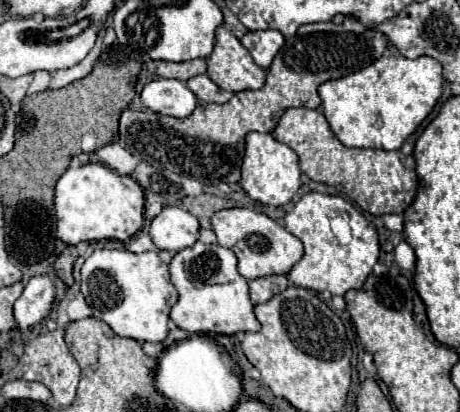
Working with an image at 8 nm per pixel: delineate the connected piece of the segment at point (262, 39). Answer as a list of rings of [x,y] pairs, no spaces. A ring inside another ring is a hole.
[[[263,29],[263,31],[247,31],[241,39],[241,45],[251,53],[253,61],[267,69],[277,55],[279,47],[283,45],[283,35],[275,29]]]

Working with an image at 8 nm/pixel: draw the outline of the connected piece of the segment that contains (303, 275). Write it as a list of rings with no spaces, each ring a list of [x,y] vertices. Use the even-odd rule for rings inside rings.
[[[317,191],[305,193],[289,213],[283,217],[283,227],[293,233],[305,247],[303,257],[291,267],[287,279],[297,287],[313,289],[313,291],[329,291],[331,295],[345,295],[349,289],[363,287],[367,275],[379,259],[379,237],[371,221],[363,217],[359,209],[355,209],[349,201],[339,195],[323,195]],[[337,213],[347,213],[353,239],[347,245],[341,245],[331,231],[331,219]]]

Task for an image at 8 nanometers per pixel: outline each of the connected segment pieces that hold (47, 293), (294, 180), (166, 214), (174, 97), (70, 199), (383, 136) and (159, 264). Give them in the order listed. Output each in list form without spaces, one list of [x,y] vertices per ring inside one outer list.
[[[35,275],[25,285],[21,297],[13,305],[13,317],[15,317],[15,329],[25,331],[31,325],[43,321],[51,305],[55,301],[55,285],[47,275]]]
[[[247,133],[245,135],[245,157],[241,165],[241,187],[247,195],[263,205],[283,207],[287,205],[295,193],[301,189],[301,169],[299,159],[291,147],[279,143],[271,133]]]
[[[167,205],[151,221],[149,235],[157,249],[177,253],[185,247],[191,247],[199,239],[199,223],[189,211],[175,205]]]
[[[155,79],[141,91],[141,103],[153,113],[171,117],[189,117],[197,107],[197,97],[183,81]]]
[[[87,163],[79,169],[67,169],[55,183],[57,237],[67,245],[101,239],[127,241],[143,225],[143,203],[145,197],[139,183],[107,165]]]
[[[379,57],[365,69],[359,69],[347,77],[331,79],[319,87],[321,107],[331,131],[345,147],[371,147],[371,149],[399,149],[403,141],[423,123],[433,111],[437,99],[443,93],[443,69],[441,63],[431,57],[407,59],[407,57]]]
[[[127,249],[93,251],[81,267],[81,293],[93,309],[93,317],[105,321],[117,335],[151,343],[159,343],[167,337],[169,309],[177,293],[169,281],[167,265],[157,253],[147,251],[135,255]]]

